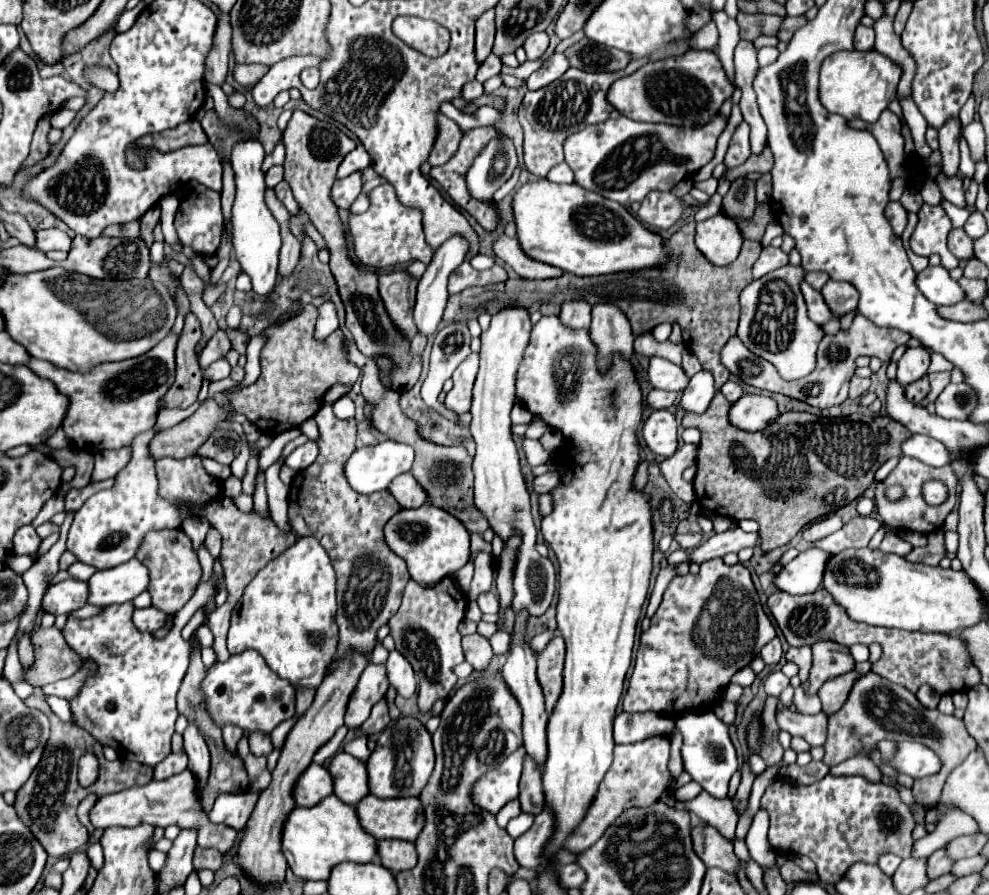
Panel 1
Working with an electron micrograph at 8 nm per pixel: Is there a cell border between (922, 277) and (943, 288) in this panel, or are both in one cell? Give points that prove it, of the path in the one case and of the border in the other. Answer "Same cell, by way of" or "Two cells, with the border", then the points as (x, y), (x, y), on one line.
Same cell, by way of (934, 283)

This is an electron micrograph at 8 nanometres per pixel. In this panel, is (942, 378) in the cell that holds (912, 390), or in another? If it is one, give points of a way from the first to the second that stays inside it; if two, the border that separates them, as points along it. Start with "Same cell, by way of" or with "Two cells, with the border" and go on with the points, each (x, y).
Two cells, with the border (921, 403), (923, 400), (925, 400), (926, 395), (929, 395), (931, 389), (928, 375)

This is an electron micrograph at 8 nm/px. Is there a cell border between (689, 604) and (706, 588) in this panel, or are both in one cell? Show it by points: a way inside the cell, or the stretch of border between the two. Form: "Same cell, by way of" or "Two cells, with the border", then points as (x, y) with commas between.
Same cell, by way of (696, 594)

